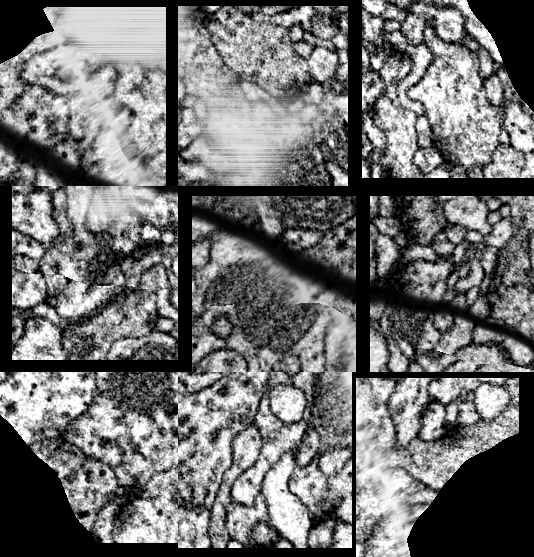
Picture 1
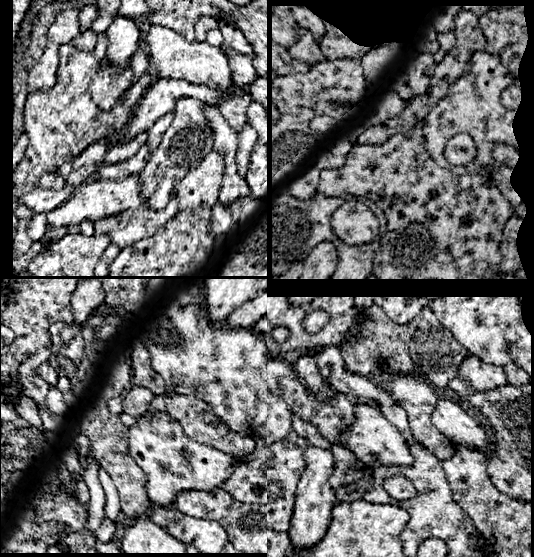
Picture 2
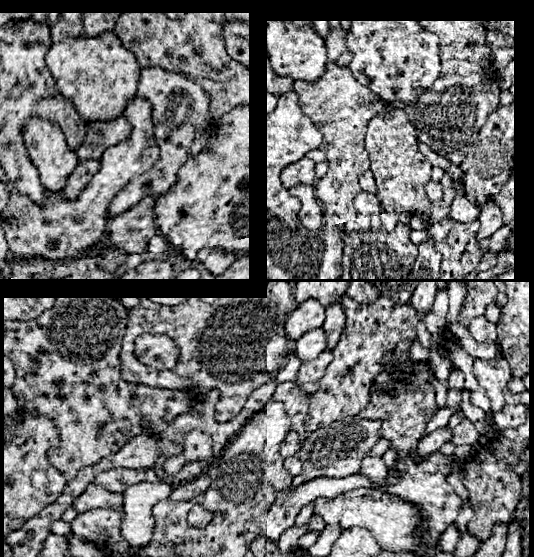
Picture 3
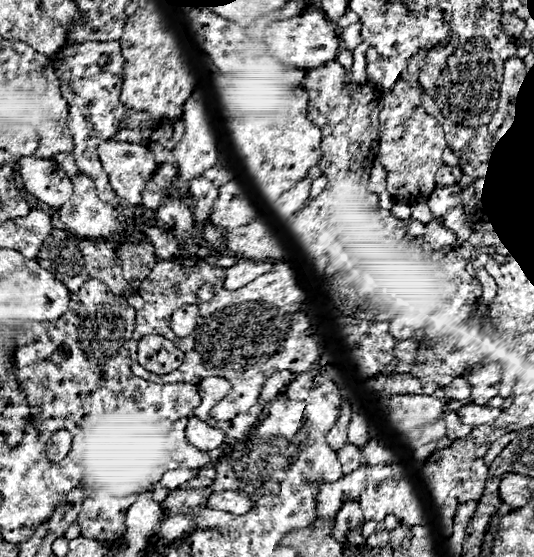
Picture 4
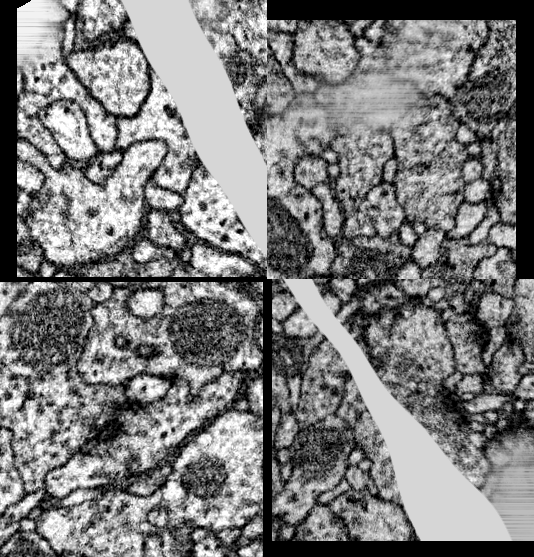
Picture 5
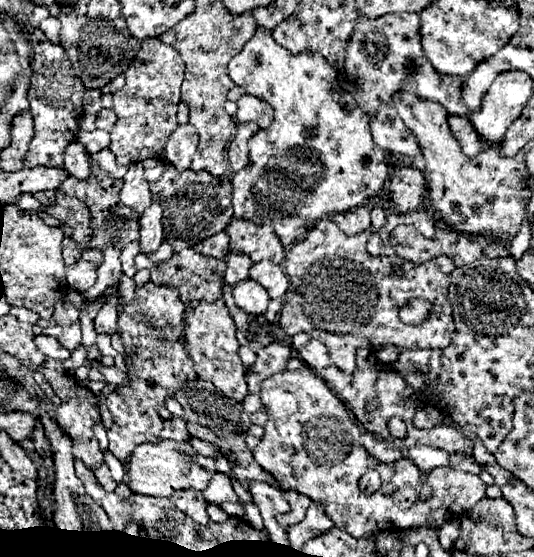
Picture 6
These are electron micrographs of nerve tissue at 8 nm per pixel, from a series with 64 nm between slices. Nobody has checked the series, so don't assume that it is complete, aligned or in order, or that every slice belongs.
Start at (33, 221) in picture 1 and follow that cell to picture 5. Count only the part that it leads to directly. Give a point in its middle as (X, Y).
(66, 120)

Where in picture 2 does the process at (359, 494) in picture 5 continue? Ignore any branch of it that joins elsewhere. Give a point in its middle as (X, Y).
(172, 55)

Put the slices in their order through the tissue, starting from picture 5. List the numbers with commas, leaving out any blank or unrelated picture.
5, 6, 3, 1, 4, 2

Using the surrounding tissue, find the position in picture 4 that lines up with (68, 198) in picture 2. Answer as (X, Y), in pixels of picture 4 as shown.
(446, 416)

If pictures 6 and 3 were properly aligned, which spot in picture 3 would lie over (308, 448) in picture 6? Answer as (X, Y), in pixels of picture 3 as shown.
(252, 486)

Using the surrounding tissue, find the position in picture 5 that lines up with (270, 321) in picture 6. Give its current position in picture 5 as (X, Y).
(280, 346)

